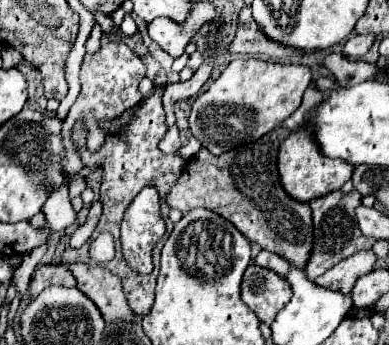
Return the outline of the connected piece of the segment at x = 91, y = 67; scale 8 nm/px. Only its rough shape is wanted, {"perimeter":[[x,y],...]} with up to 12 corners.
{"perimeter":[[107,43],[81,63],[81,93],[63,121],[65,169],[81,171],[71,129],[97,151],[115,119],[141,101],[143,61]]}

